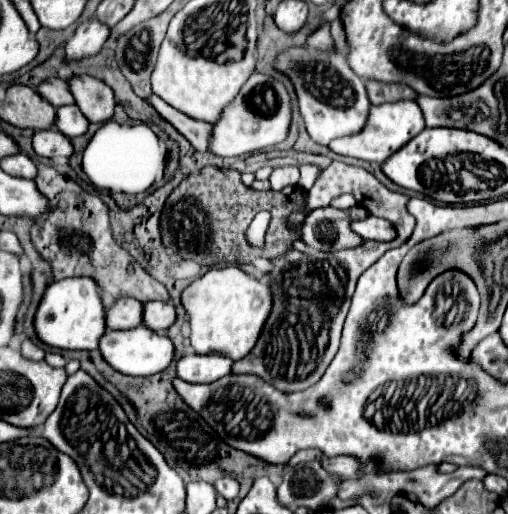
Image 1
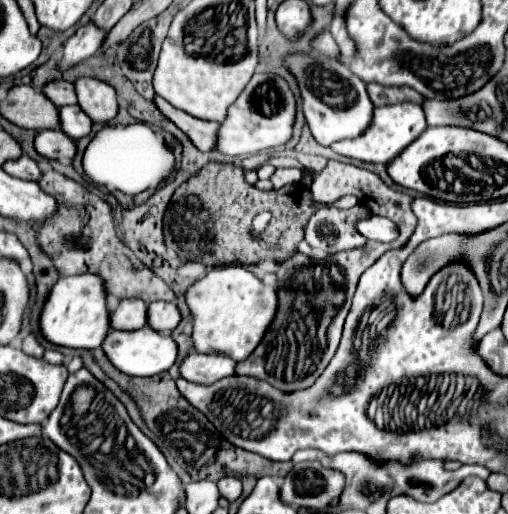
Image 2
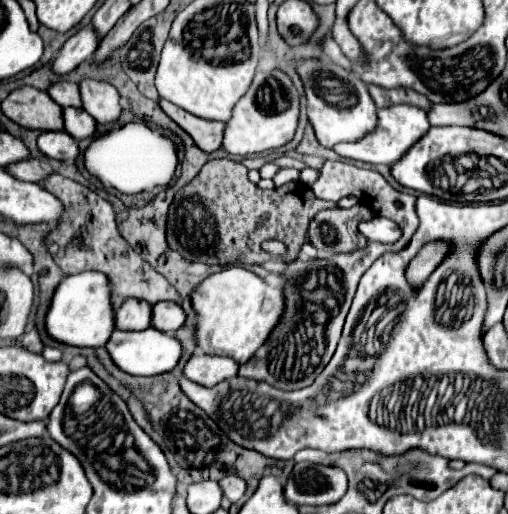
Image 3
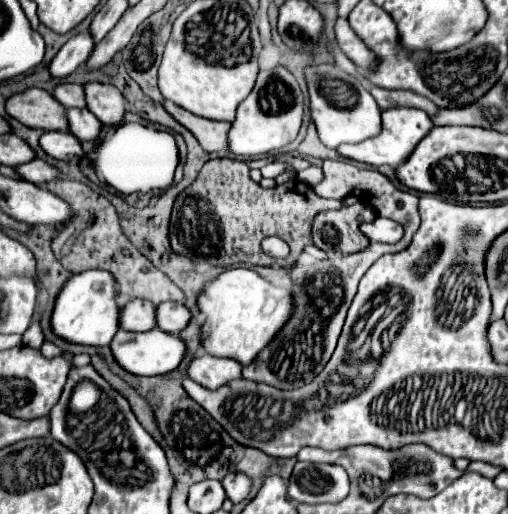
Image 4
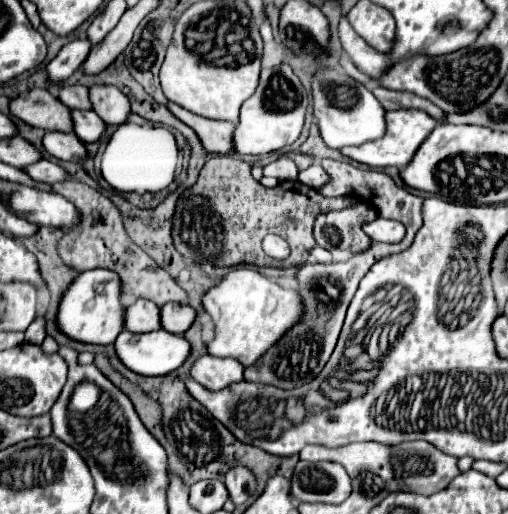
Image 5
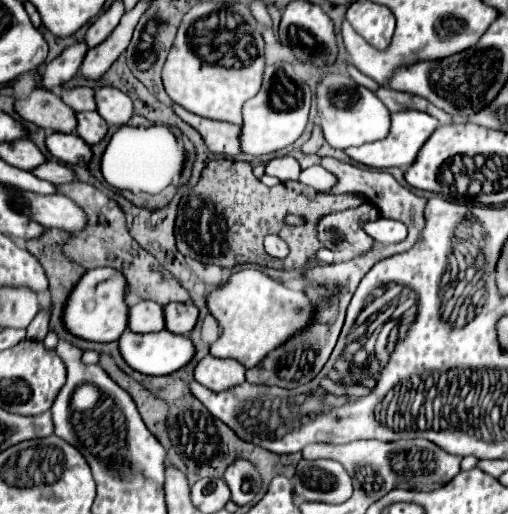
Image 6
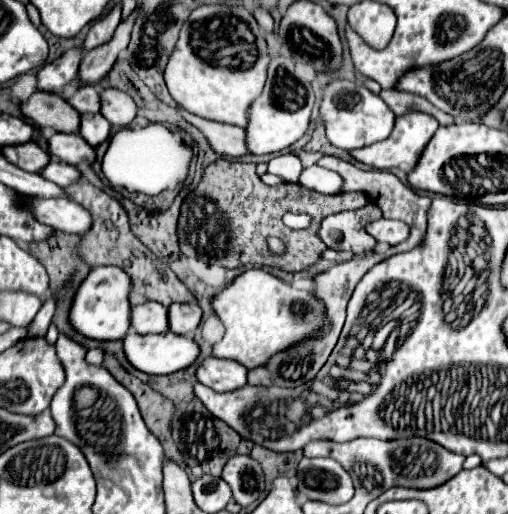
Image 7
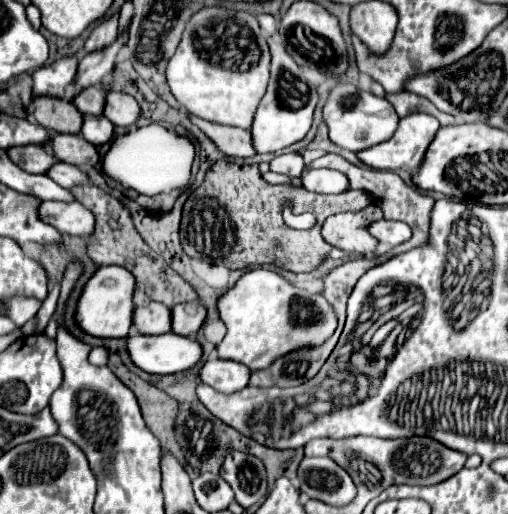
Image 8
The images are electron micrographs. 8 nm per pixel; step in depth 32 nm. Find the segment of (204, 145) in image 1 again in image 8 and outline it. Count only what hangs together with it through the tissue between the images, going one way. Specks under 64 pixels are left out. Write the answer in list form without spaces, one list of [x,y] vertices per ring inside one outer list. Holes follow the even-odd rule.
[[[190,116],[190,120],[214,140],[220,152],[232,158],[252,158],[256,156],[256,150],[252,148],[252,134],[250,130],[242,128],[232,128],[232,126],[220,126],[220,124],[210,124],[202,118]]]

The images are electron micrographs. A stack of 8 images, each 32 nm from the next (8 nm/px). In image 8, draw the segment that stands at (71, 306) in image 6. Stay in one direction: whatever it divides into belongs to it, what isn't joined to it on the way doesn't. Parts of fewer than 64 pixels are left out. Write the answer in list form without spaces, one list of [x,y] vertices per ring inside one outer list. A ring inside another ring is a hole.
[[[100,266],[96,274],[88,280],[78,300],[76,322],[80,328],[98,338],[124,338],[132,328],[132,312],[134,312],[134,286],[136,278],[132,272],[120,266]]]

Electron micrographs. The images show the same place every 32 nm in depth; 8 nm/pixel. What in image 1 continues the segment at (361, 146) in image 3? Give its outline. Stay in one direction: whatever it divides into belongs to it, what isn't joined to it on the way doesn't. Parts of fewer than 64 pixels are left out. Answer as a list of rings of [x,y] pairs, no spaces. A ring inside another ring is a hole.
[[[402,100],[402,102],[392,102],[392,104],[380,104],[380,106],[372,106],[370,118],[368,118],[366,126],[362,128],[362,132],[354,134],[354,136],[332,140],[330,150],[336,154],[342,154],[342,156],[384,164],[384,160],[388,160],[388,156],[398,152],[404,144],[408,144],[424,128],[426,128],[424,114],[416,102]]]

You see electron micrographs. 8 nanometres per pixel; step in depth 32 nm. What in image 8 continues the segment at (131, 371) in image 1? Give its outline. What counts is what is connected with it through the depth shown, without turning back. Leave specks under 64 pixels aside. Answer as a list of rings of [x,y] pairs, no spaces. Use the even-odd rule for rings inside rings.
[[[174,332],[160,336],[130,334],[128,350],[132,362],[150,374],[176,374],[194,368],[202,360],[202,346]]]

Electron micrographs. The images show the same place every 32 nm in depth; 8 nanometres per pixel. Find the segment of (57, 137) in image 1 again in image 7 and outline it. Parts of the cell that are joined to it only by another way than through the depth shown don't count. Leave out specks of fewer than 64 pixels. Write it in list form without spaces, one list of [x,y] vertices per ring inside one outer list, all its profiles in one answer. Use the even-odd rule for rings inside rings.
[[[56,132],[48,136],[48,144],[50,144],[52,156],[66,164],[76,166],[80,162],[88,162],[88,164],[96,162],[96,150],[80,134]]]

